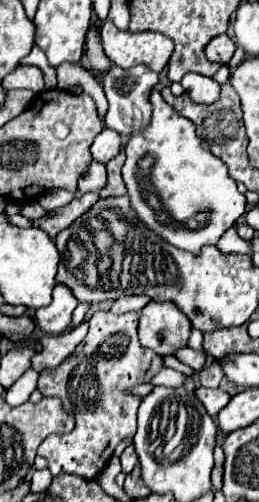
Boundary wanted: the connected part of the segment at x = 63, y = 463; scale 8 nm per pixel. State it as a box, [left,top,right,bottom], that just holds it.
[38,311,164,479]

